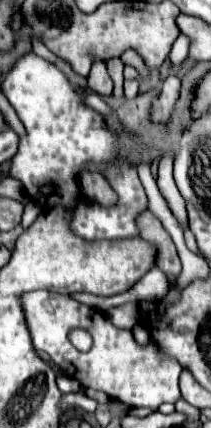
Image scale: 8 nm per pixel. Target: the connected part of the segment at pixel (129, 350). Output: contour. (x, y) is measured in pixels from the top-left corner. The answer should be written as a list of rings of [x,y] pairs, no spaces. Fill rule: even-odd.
[[[37,290],[23,294],[21,300],[25,306],[25,318],[29,320],[29,332],[35,350],[45,352],[61,372],[79,380],[85,390],[101,390],[109,398],[119,400],[131,408],[143,406],[149,410],[157,410],[165,402],[175,404],[181,398],[179,376],[183,368],[179,362],[173,362],[173,358],[161,358],[161,354],[153,350],[153,342],[139,346],[133,340],[131,330],[113,326],[103,312],[85,306],[65,294]],[[71,328],[85,328],[93,336],[93,348],[87,354],[73,348],[67,340]]]

